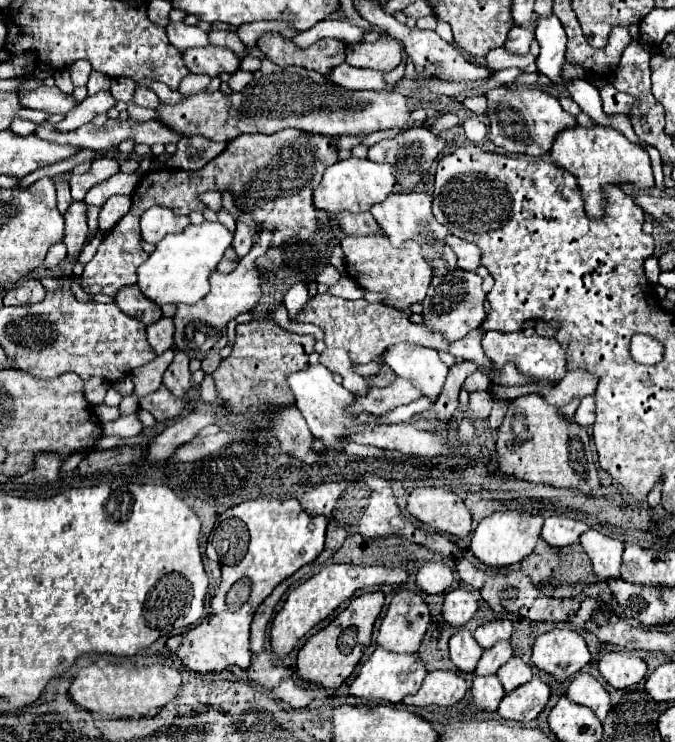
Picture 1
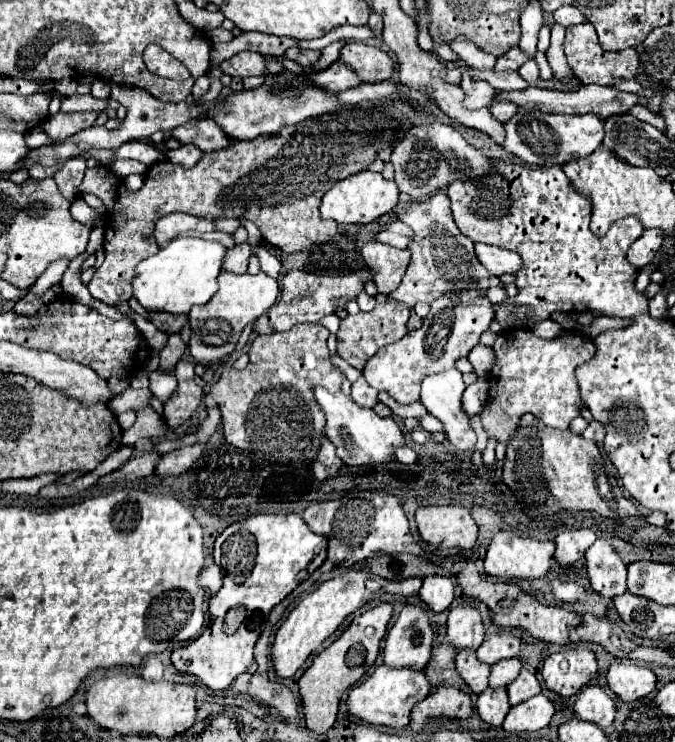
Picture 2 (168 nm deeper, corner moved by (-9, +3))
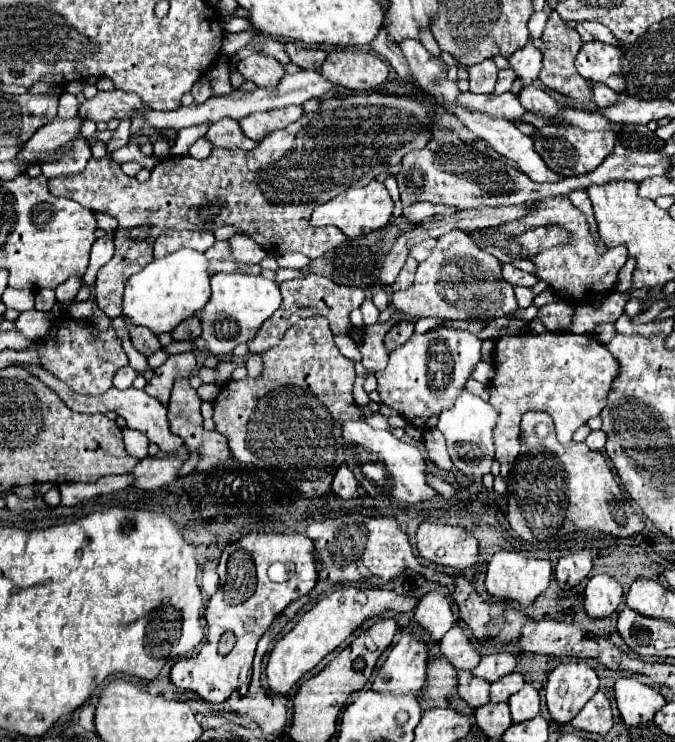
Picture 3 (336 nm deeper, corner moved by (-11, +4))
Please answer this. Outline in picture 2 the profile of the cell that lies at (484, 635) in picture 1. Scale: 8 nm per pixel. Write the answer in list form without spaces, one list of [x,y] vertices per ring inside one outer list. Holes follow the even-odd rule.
[[[497,631],[493,633],[483,645],[477,649],[477,659],[487,665],[495,665],[501,659],[519,657],[521,643],[517,637],[513,637],[509,631]]]

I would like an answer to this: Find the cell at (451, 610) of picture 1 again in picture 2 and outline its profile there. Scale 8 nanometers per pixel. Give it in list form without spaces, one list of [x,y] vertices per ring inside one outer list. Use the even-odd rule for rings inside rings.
[[[457,605],[449,611],[447,619],[447,641],[457,651],[471,649],[477,651],[477,647],[483,643],[485,631],[481,625],[479,611],[471,605]]]

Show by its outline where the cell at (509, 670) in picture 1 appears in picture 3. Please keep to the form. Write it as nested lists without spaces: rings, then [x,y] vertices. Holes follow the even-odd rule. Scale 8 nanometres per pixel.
[[[525,682],[525,686],[509,698],[509,706],[511,706],[513,722],[525,722],[527,718],[531,720],[533,716],[537,716],[539,714],[539,692],[535,684]]]

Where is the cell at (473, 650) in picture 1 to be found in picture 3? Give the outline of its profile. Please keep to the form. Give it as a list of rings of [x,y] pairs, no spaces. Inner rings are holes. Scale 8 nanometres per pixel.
[[[459,670],[457,676],[459,694],[471,708],[479,708],[489,702],[489,682],[483,682],[483,678],[475,678],[469,670]]]

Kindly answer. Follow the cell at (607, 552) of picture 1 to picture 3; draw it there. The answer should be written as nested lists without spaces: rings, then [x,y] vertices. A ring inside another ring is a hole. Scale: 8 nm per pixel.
[[[595,574],[585,588],[585,610],[591,618],[603,618],[623,602],[623,586],[609,574]]]

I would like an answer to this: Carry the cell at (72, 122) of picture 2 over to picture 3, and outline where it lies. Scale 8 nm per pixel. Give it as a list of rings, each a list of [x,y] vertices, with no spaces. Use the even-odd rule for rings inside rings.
[[[57,116],[53,122],[49,122],[47,126],[41,126],[27,140],[19,158],[23,158],[23,162],[29,162],[31,158],[35,158],[39,154],[57,150],[59,146],[71,142],[73,138],[77,138],[81,134],[81,124],[83,124],[81,116],[75,116],[75,118],[69,118],[69,120],[63,120],[63,118]]]

